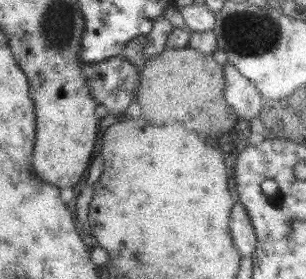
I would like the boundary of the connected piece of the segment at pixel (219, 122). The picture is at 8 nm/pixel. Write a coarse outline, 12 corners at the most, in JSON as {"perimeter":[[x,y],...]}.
{"perimeter":[[188,46],[139,69],[135,102],[153,128],[195,120],[225,134],[222,66]]}

